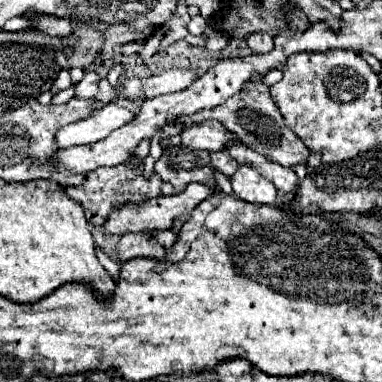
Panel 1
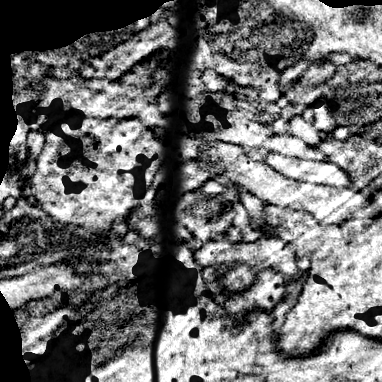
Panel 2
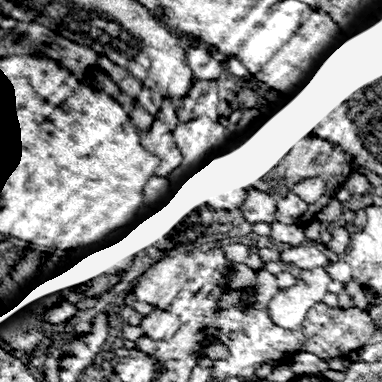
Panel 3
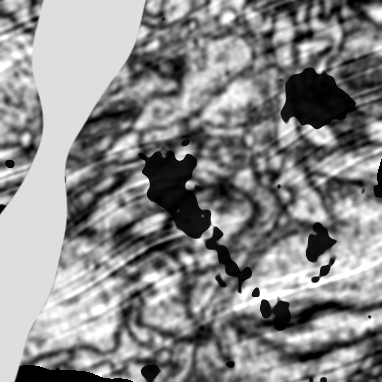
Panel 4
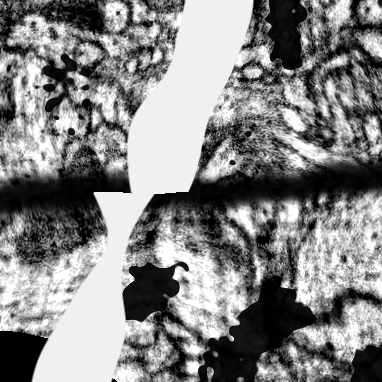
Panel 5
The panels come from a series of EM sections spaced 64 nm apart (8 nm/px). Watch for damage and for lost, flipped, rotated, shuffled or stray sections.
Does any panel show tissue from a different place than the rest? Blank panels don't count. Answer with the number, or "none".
3

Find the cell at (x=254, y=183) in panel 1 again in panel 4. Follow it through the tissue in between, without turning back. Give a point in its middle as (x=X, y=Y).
(x=124, y=149)

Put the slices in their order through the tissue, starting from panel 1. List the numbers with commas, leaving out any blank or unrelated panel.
1, 2, 5, 4

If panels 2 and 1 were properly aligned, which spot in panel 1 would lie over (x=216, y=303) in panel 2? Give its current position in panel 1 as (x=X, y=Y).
(x=176, y=256)

